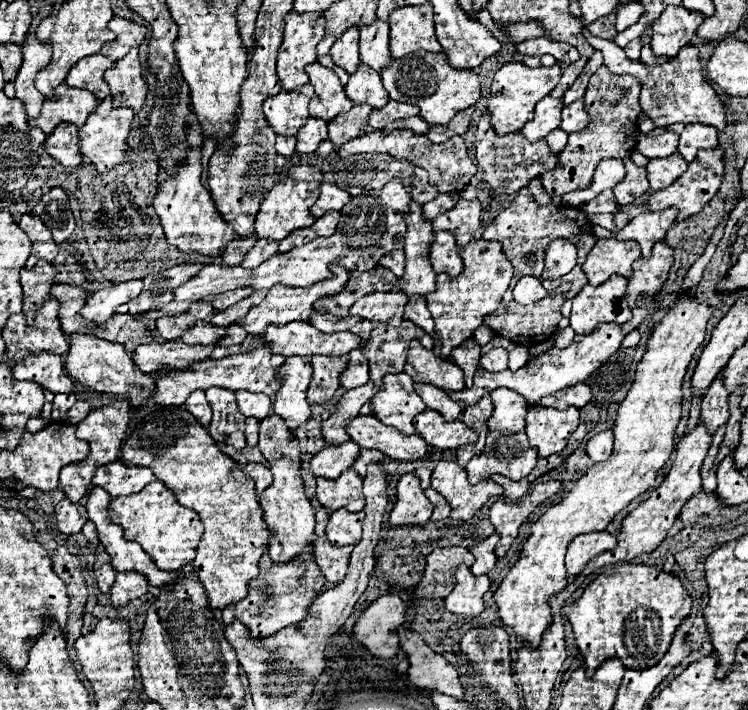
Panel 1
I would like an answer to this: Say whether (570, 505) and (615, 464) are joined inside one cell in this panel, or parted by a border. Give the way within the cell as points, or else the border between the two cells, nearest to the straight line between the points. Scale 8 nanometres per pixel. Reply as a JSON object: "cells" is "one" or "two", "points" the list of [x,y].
{"cells":"one","points":[[593,484]]}

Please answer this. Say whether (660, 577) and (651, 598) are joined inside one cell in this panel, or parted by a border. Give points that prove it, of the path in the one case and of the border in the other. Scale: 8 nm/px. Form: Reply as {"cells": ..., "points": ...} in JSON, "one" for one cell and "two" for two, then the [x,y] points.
{"cells":"one","points":[[656,589]]}

